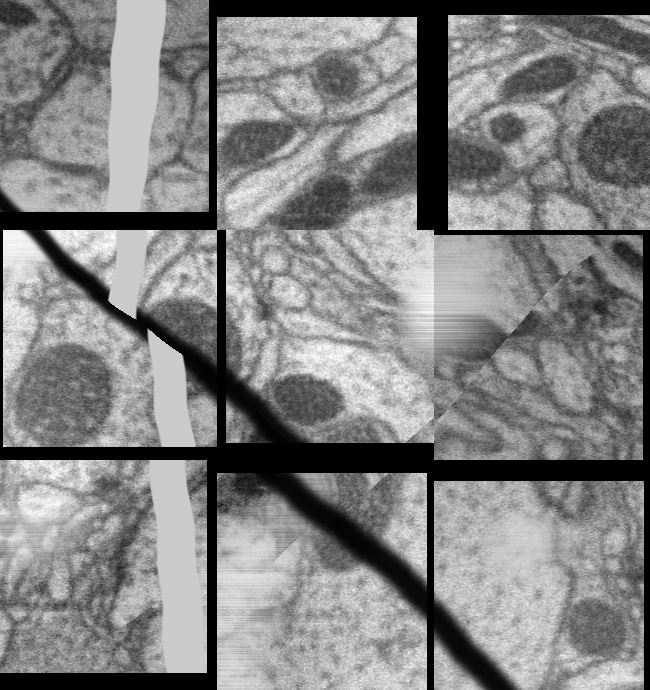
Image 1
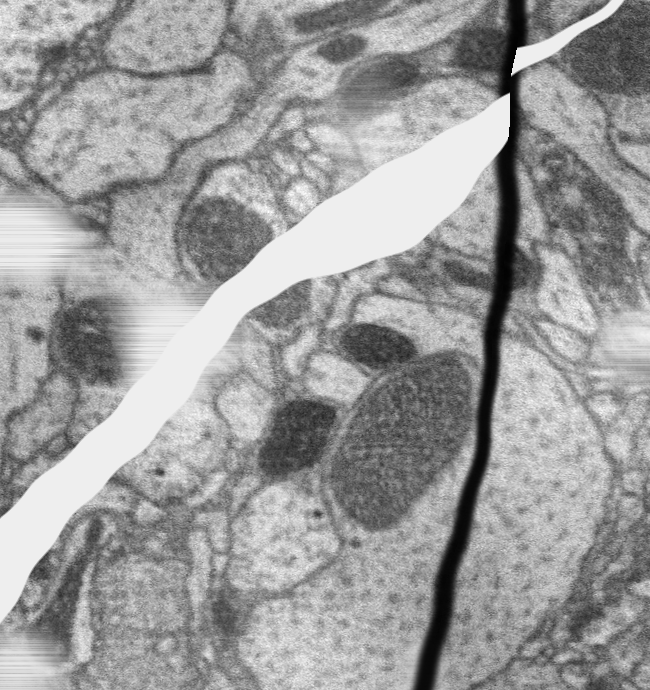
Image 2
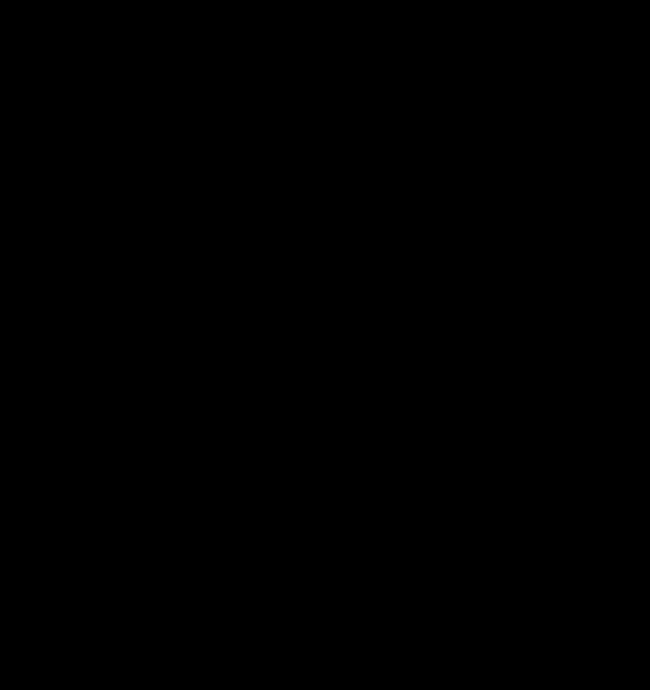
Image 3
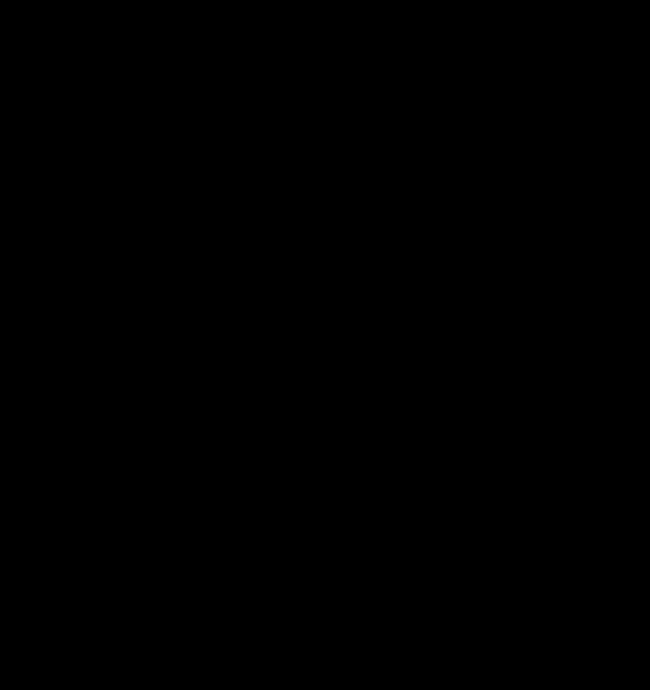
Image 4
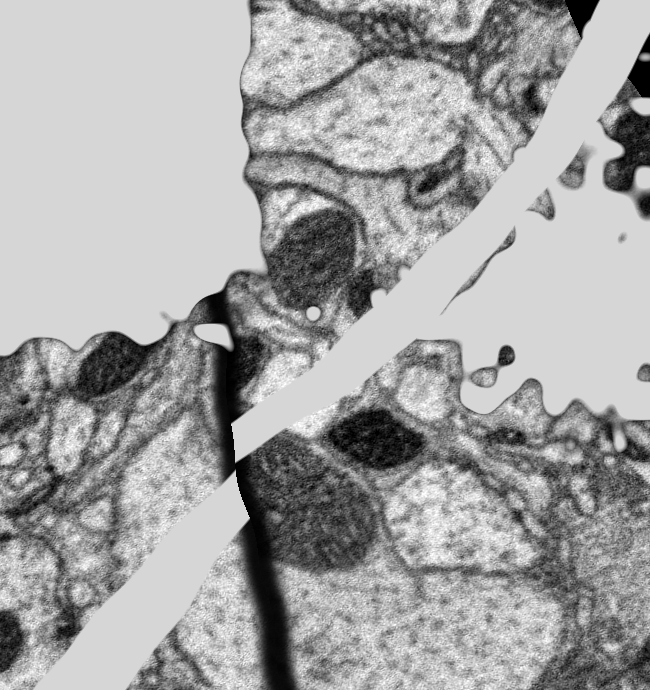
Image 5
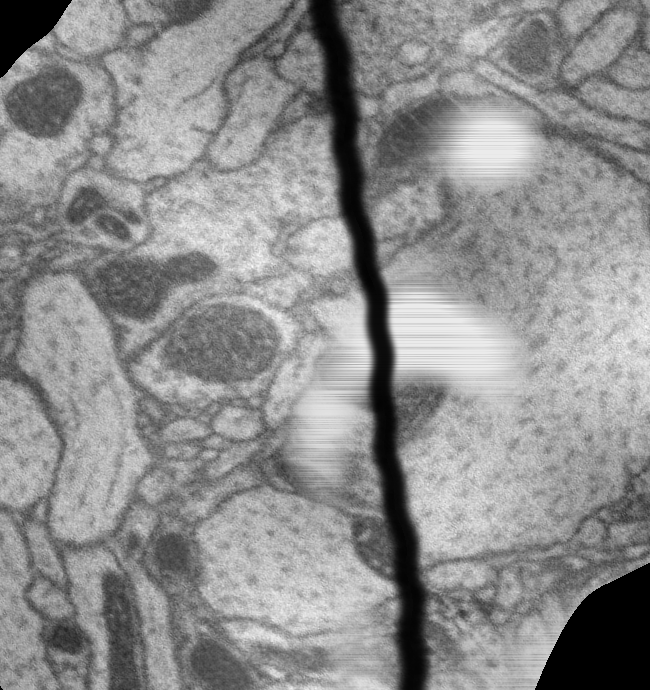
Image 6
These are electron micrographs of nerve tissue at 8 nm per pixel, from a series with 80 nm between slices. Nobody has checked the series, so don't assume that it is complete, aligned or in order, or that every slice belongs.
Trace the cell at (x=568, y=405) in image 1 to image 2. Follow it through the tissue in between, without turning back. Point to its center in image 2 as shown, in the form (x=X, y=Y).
(x=560, y=295)

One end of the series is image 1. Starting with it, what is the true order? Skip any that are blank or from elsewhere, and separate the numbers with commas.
1, 5, 2, 6

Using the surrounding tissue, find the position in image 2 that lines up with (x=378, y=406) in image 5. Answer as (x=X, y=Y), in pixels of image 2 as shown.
(x=288, y=402)

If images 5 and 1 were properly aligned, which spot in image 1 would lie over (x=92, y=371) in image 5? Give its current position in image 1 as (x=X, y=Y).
(x=484, y=335)

